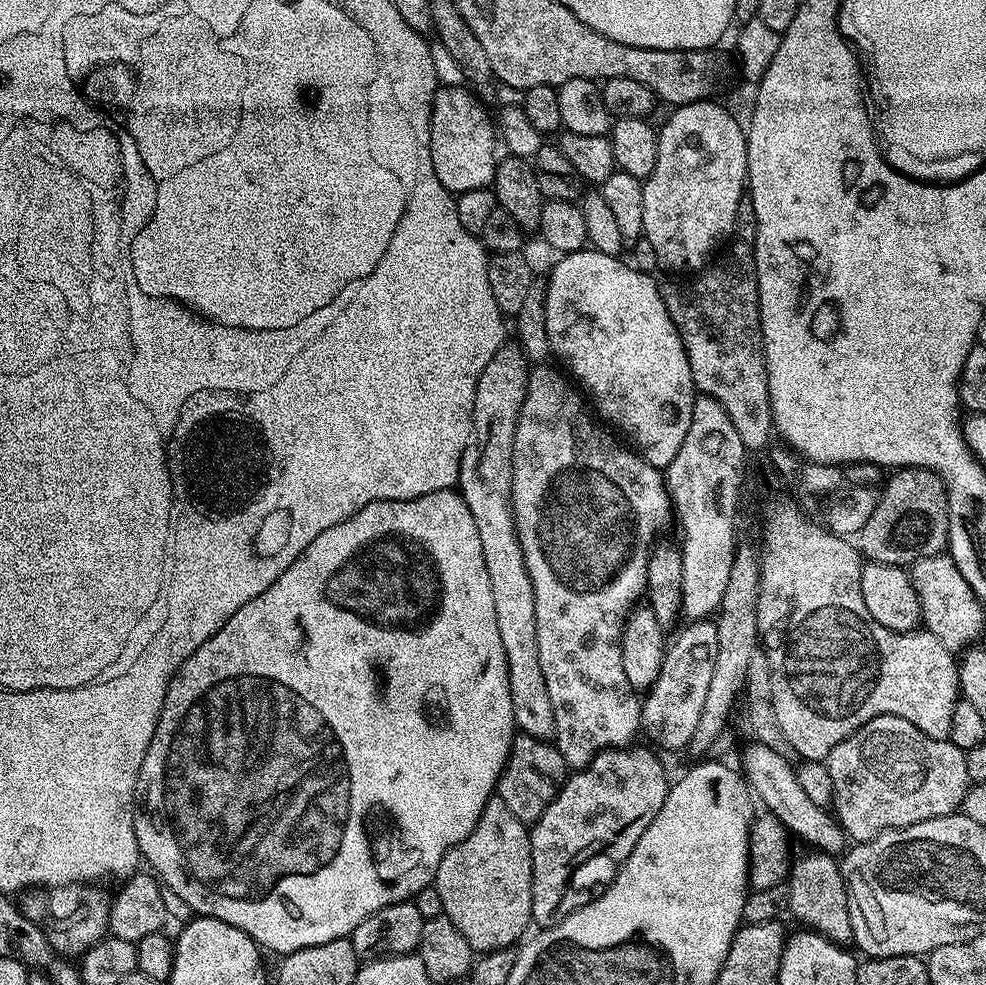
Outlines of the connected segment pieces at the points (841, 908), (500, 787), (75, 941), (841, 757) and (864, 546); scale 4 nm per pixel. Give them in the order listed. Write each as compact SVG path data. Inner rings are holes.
M819 850L809 851L809 856L801 860L793 859L788 869L786 880L786 908L801 920L805 929L818 932L828 940L841 946L852 940L852 914L848 906L848 885L840 872L840 864L835 855Z
M516 734L513 735L512 746L508 750L508 762L504 765L504 773L496 783L496 792L498 799L506 802L506 807L510 814L514 814L514 818L518 818L526 826L531 826L560 793L560 787L569 775L568 763L556 749L555 743Z
M61 884L59 888L49 891L43 886L37 886L23 893L24 901L19 901L18 907L44 931L56 953L65 958L79 958L87 948L105 939L108 932L110 896L96 888L99 887Z
M879 716L850 733L826 757L830 804L845 837L852 839L853 836L856 842L873 840L888 828L905 828L930 818L953 815L963 805L970 787L964 754L965 749L954 746L951 740L930 738L906 722L906 718L897 716Z
M901 468L889 476L892 477L883 481L874 514L858 534L859 551L873 564L897 566L910 566L918 558L941 555L948 546L950 519L944 483L931 468Z

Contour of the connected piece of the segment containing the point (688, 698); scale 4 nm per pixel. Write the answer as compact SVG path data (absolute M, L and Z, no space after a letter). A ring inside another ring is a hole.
M706 619L693 620L685 625L684 629L681 627L675 633L676 641L667 645L662 670L658 670L658 678L642 696L640 727L643 735L648 735L657 749L687 749L694 729L698 726L698 718L702 716L706 690L710 690L710 677L714 674L714 662L718 654L718 630L715 623Z

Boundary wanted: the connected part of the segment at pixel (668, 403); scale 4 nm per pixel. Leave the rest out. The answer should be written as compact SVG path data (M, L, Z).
M585 246L581 248L579 252L565 252L557 260L560 261L553 266L552 273L548 276L548 284L546 283L546 287L544 288L546 338L548 339L551 355L553 357L557 356L557 358L561 360L559 363L567 369L571 379L579 385L583 395L587 397L590 404L590 399L592 399L593 405L591 404L591 407L594 409L594 412L594 407L596 407L597 413L595 412L595 415L599 417L601 421L609 420L609 422L613 424L611 427L615 429L615 431L619 433L619 435L623 437L633 449L635 449L638 455L640 455L651 468L667 470L670 466L670 462L674 462L678 450L682 450L682 442L686 438L686 430L690 430L692 404L696 401L698 393L695 384L692 382L690 362L686 358L686 350L682 346L682 338L678 334L678 330L675 328L674 322L670 318L670 314L667 313L664 300L661 296L661 289L658 287L658 284L656 286L655 282L652 281L653 277L649 275L649 273L639 272L638 269L632 267L631 263L624 261L623 264L623 259L621 259L620 256L602 254L591 246Z

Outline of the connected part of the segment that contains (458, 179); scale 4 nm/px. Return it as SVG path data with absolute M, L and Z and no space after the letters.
M441 87L438 92L432 96L432 124L430 139L426 144L432 169L434 174L438 174L438 182L442 182L442 186L446 186L446 190L453 194L489 187L496 176L498 163L498 132L493 117L488 117L484 109L487 107L467 87Z

